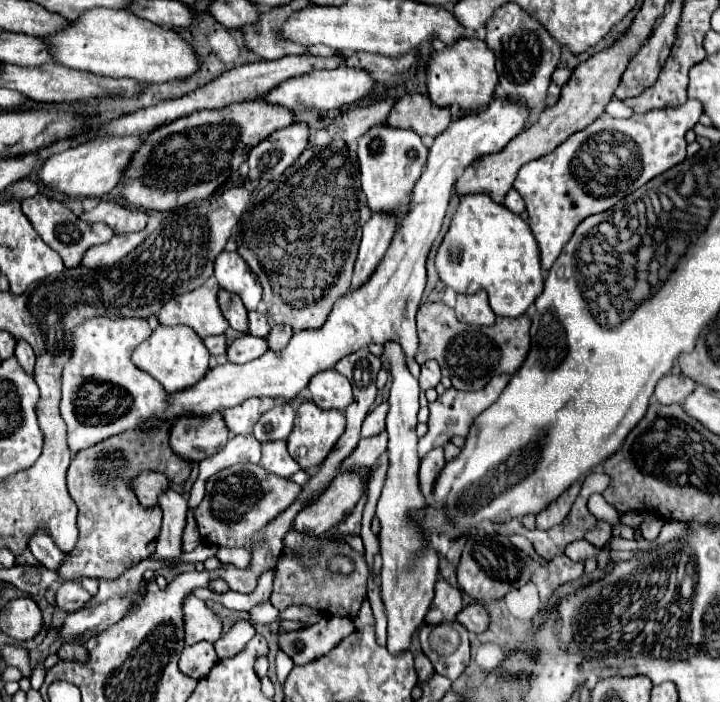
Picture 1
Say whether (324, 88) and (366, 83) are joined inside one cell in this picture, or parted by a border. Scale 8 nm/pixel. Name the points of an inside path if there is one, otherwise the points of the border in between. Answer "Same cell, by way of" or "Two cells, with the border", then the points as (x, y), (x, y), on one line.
Same cell, by way of (345, 81)

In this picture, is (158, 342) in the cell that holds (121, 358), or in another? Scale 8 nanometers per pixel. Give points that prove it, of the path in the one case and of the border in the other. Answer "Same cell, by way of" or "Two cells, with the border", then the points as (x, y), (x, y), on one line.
Two cells, with the border (152, 331), (151, 336), (145, 339), (133, 351), (132, 360), (139, 369), (146, 371), (150, 376), (157, 379), (165, 387), (167, 393), (170, 394)

